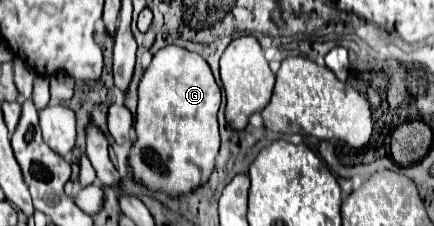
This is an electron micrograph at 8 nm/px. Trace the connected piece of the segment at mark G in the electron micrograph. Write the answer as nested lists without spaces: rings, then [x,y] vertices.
[[[166,46],[158,50],[138,86],[138,110],[134,120],[136,140],[128,154],[128,164],[132,168],[134,180],[148,190],[164,192],[170,198],[190,194],[200,184],[204,184],[214,170],[214,162],[220,148],[220,134],[216,120],[218,108],[220,108],[220,88],[212,76],[208,62],[200,54],[180,46]]]

